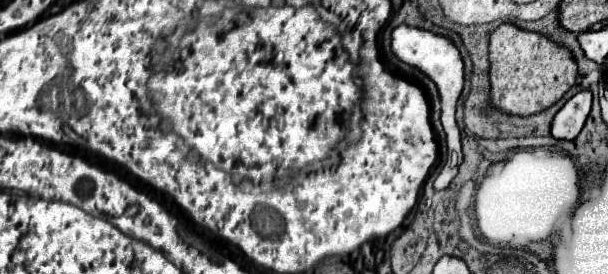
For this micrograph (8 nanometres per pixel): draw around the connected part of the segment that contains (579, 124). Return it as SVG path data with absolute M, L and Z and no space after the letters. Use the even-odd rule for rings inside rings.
M581 91L573 95L553 117L551 135L555 139L573 141L581 133L589 111L591 111L591 91Z

